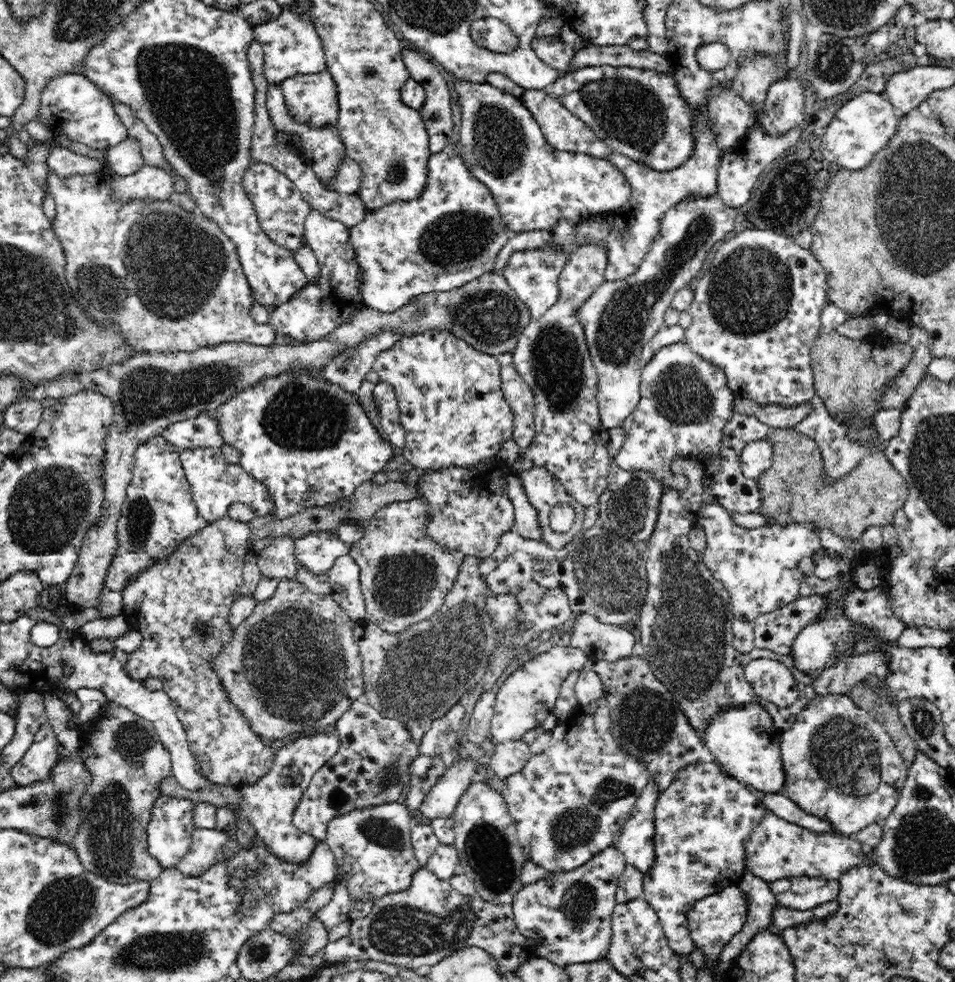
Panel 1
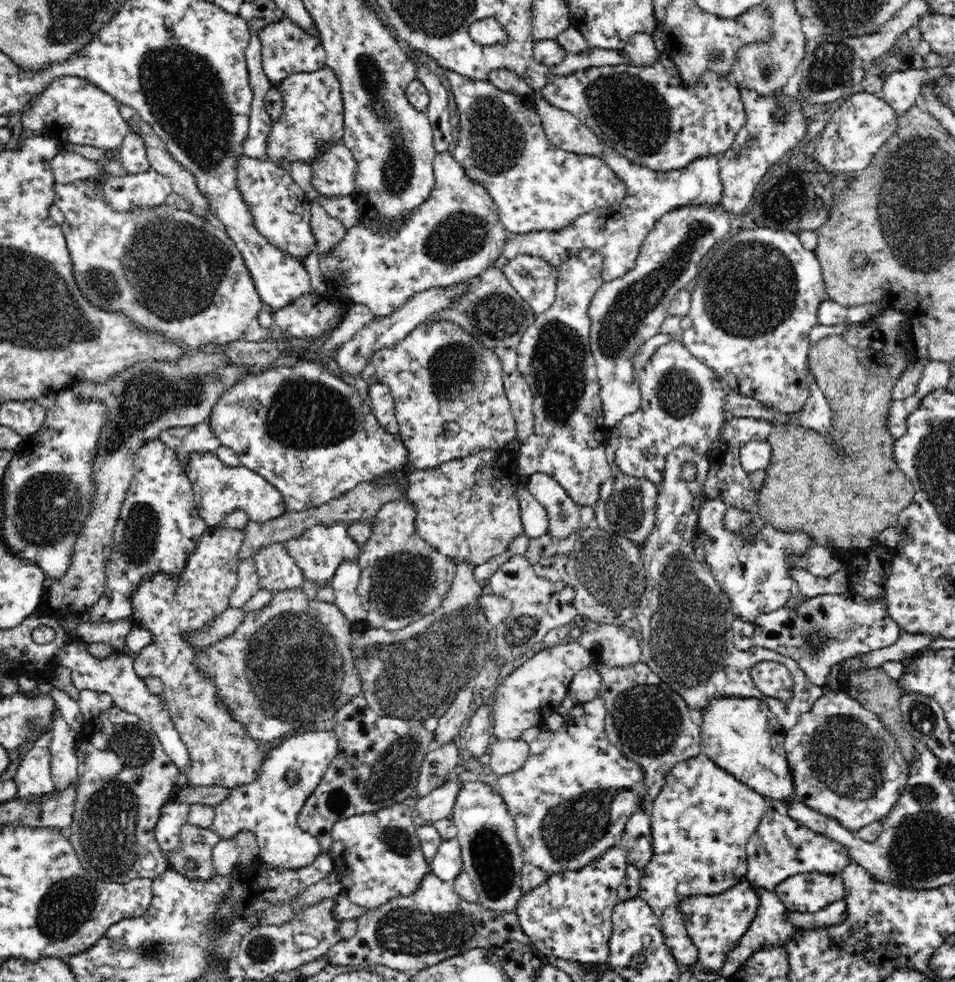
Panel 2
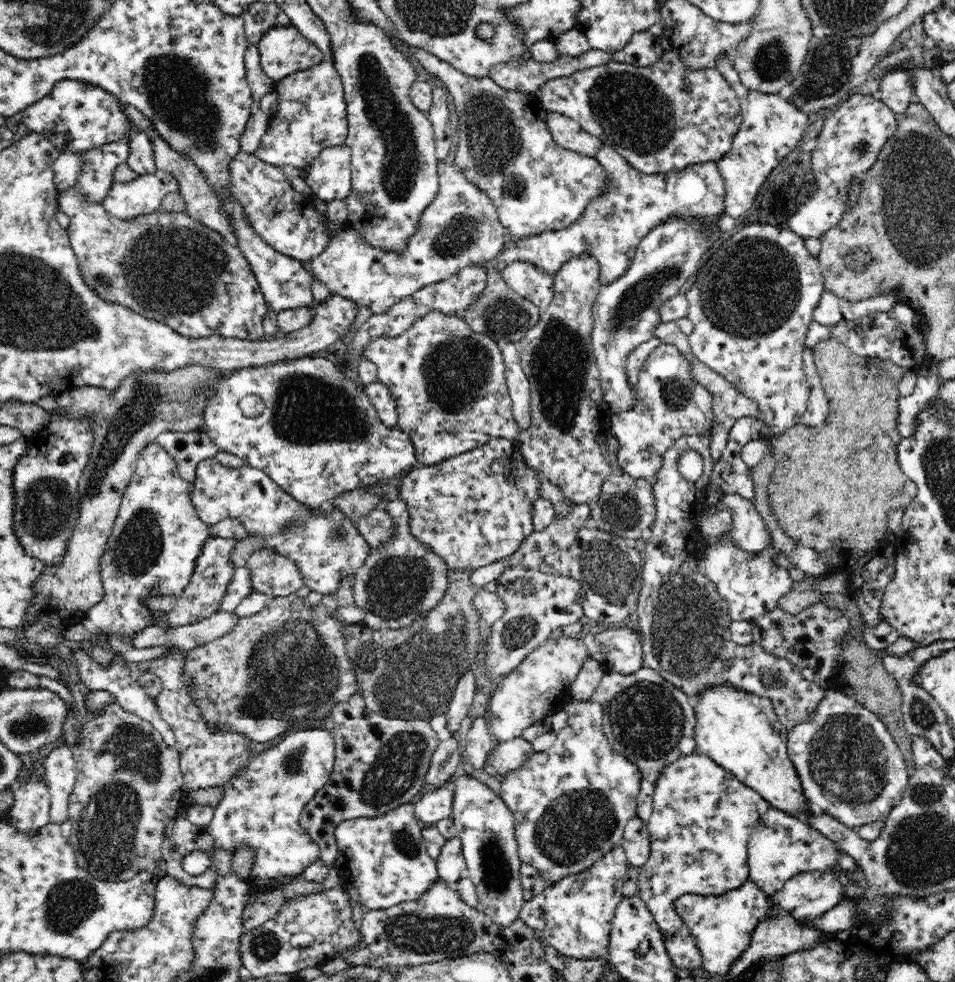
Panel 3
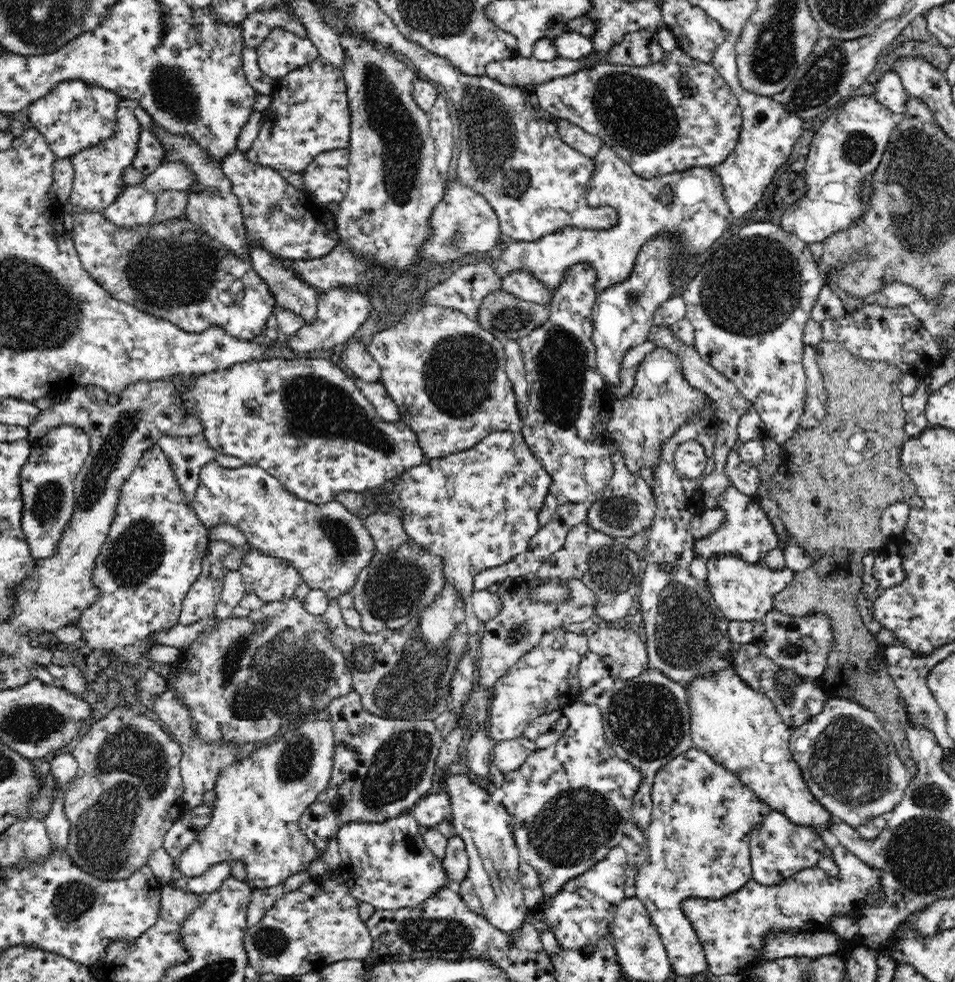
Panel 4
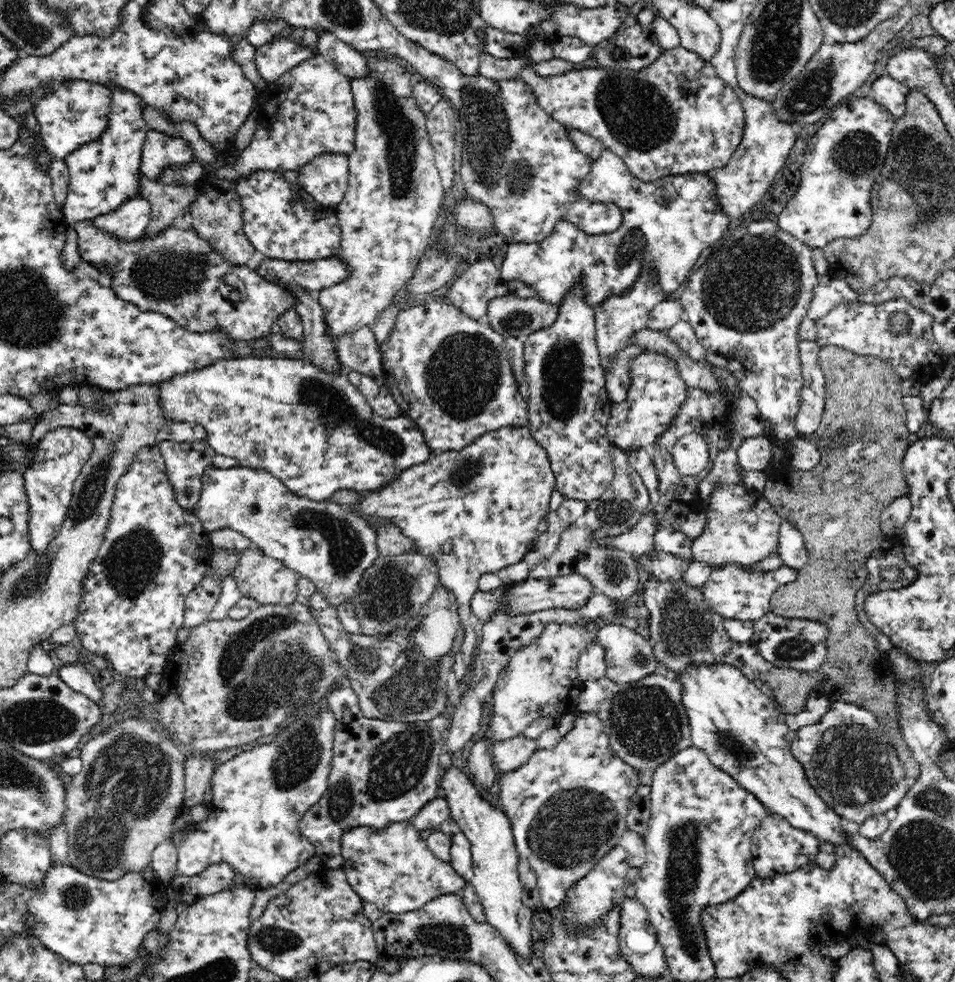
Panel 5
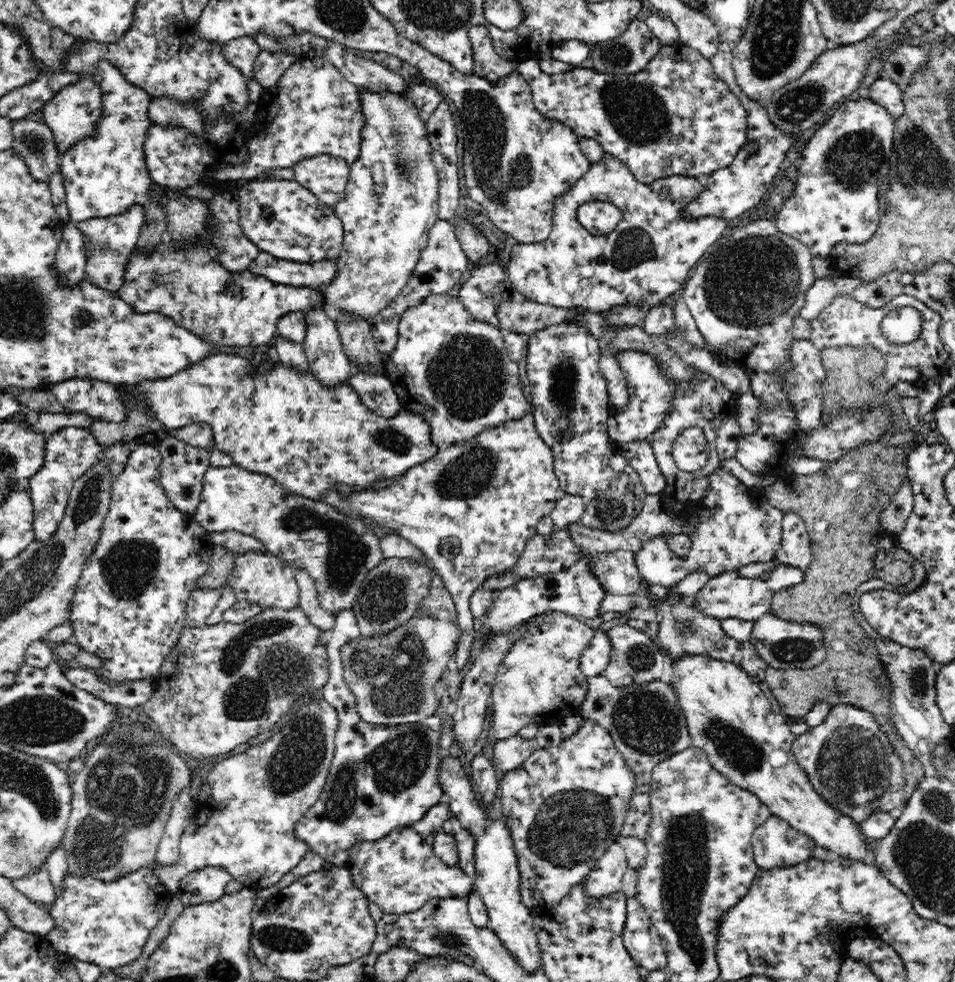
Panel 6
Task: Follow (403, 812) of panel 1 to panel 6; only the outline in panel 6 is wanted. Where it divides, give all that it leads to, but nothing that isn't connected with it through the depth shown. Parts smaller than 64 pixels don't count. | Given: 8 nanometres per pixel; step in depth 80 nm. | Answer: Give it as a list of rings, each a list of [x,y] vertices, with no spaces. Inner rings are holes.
[[[411,826],[397,828],[376,841],[364,840],[350,852],[349,860],[344,867],[349,870],[353,884],[366,895],[369,902],[376,903],[384,913],[415,912],[434,897],[459,897],[464,899],[474,891],[473,878],[466,875],[458,867],[448,867],[434,855],[432,845],[424,842],[424,837]]]

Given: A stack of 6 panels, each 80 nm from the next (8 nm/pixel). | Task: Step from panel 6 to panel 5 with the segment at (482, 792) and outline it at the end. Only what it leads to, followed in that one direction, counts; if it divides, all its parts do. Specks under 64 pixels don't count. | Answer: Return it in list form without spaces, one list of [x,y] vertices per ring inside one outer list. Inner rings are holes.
[[[480,738],[474,742],[467,757],[466,771],[474,774],[476,782],[484,788],[490,788],[496,782],[493,756],[490,754],[492,743]]]

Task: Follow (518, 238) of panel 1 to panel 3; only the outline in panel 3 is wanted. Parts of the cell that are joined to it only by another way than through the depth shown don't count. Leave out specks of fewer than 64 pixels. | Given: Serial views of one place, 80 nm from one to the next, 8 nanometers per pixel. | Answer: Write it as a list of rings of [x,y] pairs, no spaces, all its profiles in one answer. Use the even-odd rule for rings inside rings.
[[[603,145],[594,157],[602,165],[603,170],[607,172],[609,178],[610,190],[605,195],[594,199],[585,212],[576,220],[562,230],[541,233],[534,236],[524,236],[522,239],[511,239],[505,243],[503,251],[494,259],[495,266],[502,270],[508,264],[513,264],[514,260],[525,260],[543,268],[547,274],[556,274],[564,262],[570,258],[590,254],[599,263],[599,282],[610,284],[617,278],[625,274],[628,267],[633,262],[637,244],[658,226],[662,220],[670,216],[695,216],[701,220],[701,224],[710,224],[718,214],[725,212],[725,186],[724,180],[720,175],[717,163],[714,160],[706,163],[692,164],[690,167],[683,168],[678,172],[660,173],[659,175],[646,175],[645,172],[635,170],[623,156],[620,156],[616,149],[610,145]]]

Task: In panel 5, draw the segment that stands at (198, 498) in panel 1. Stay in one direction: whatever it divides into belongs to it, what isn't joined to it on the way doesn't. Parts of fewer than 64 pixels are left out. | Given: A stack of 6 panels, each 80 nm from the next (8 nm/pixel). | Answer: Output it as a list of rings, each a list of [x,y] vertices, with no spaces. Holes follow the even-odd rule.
[[[212,464],[208,468],[205,468],[202,474],[202,488],[200,493],[199,502],[191,509],[191,512],[198,517],[198,520],[200,520],[207,532],[212,532],[220,528],[230,528],[243,534],[246,538],[249,538],[252,543],[254,543],[255,548],[260,549],[264,555],[274,557],[276,560],[282,560],[288,568],[295,570],[300,577],[310,580],[312,584],[316,585],[318,592],[325,594],[330,605],[333,604],[333,606],[337,607],[339,604],[342,604],[344,600],[351,600],[354,594],[356,594],[356,588],[362,578],[362,574],[364,574],[366,568],[370,568],[380,556],[377,549],[377,533],[374,532],[372,527],[368,526],[368,519],[366,517],[352,512],[331,500],[318,503],[300,496],[295,496],[293,492],[290,492],[290,490],[284,486],[284,483],[282,483],[280,479],[271,475],[269,472],[248,468],[242,465],[234,468],[218,468]]]

